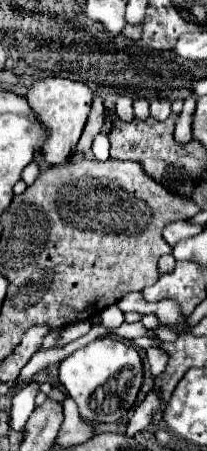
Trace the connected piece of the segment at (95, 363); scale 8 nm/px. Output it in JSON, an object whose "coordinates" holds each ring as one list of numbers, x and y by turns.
{"coordinates":[[104,335,60,363,60,383,76,401,82,419,114,423,124,419,134,407,136,395,144,383,144,361,134,345,124,343,120,337]]}

